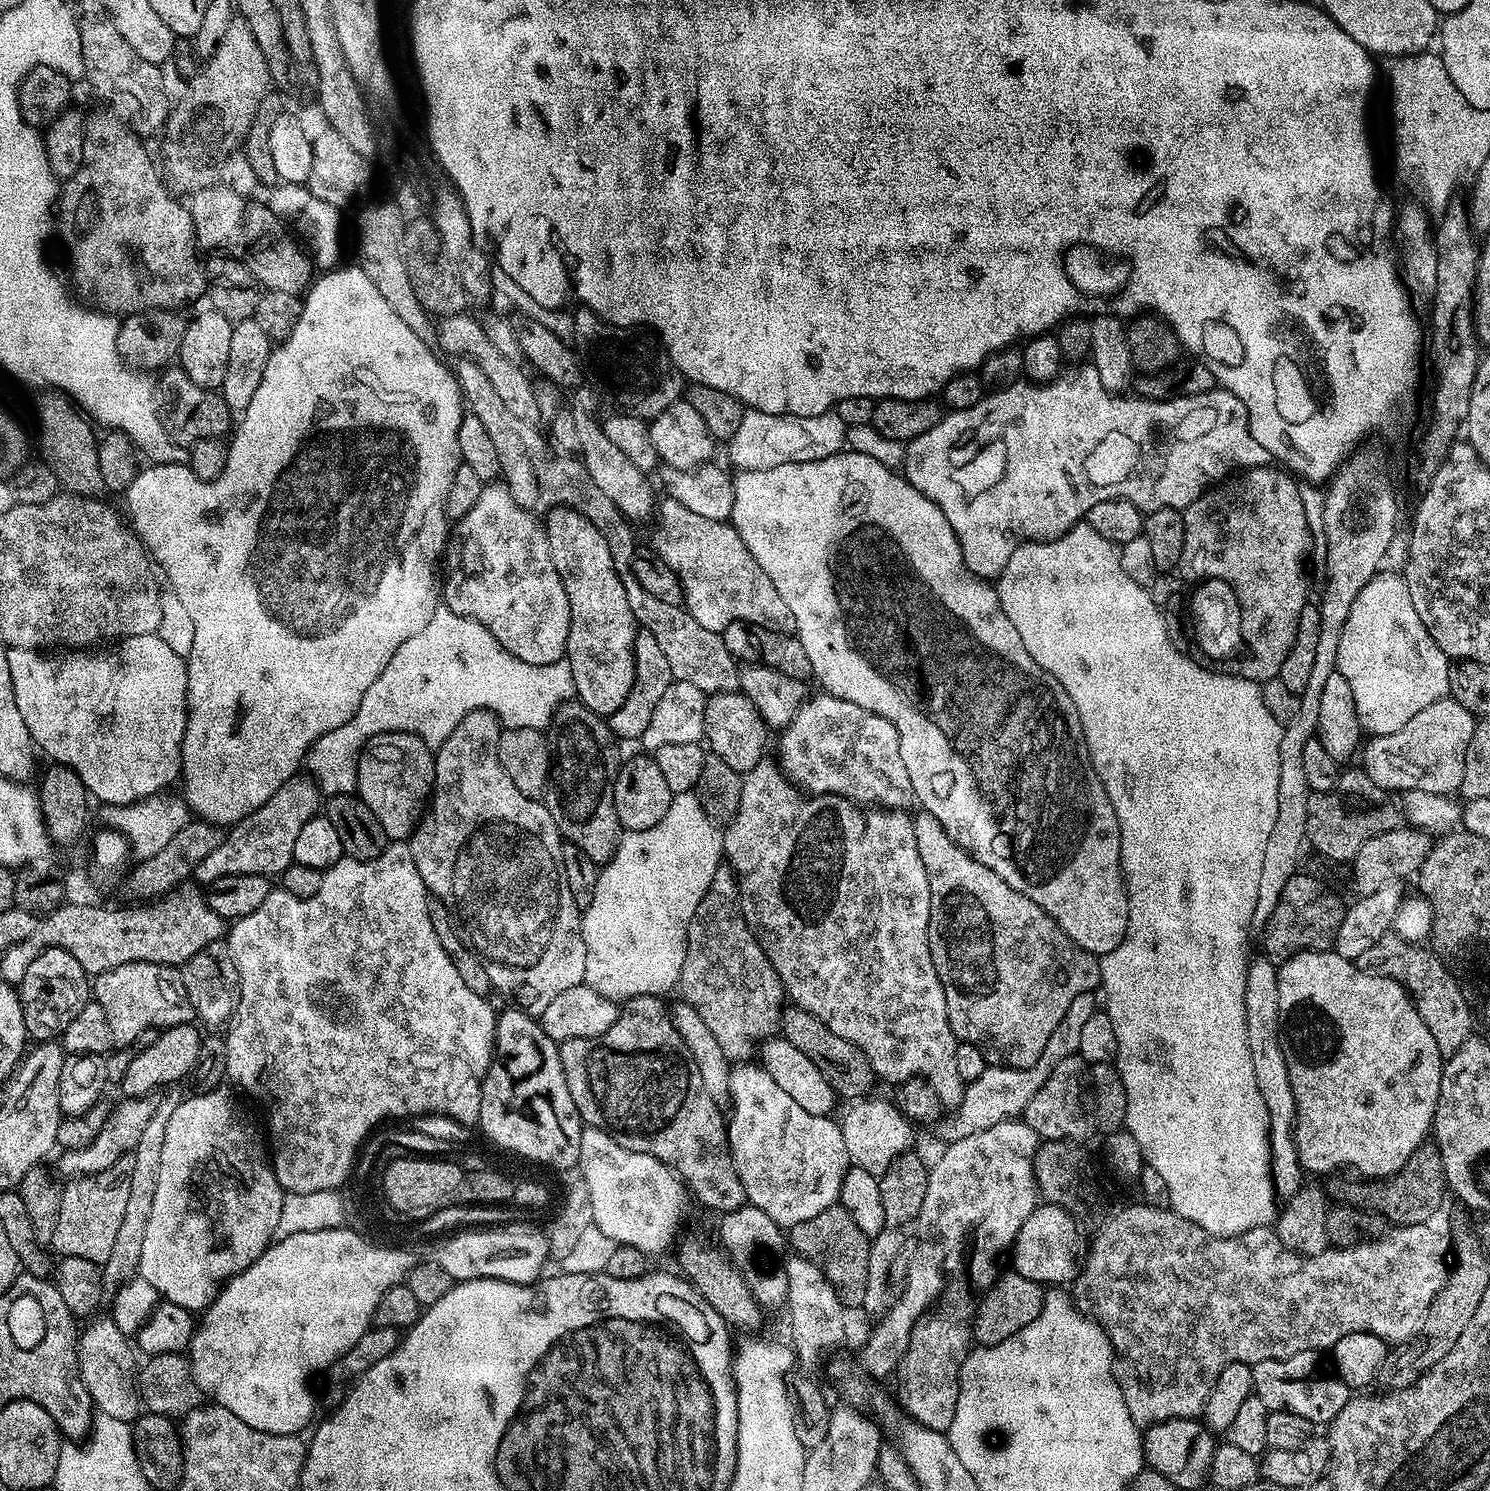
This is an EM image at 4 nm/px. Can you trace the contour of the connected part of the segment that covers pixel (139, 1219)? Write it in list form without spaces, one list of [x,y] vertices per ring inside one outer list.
[[[168,1096],[156,1105],[156,1114],[146,1122],[146,1130],[142,1138],[138,1138],[136,1151],[131,1153],[132,1173],[130,1174],[130,1195],[126,1201],[125,1215],[121,1221],[121,1229],[114,1238],[107,1262],[101,1267],[104,1289],[114,1292],[131,1277],[140,1266],[143,1239],[146,1236],[146,1226],[149,1224],[150,1210],[153,1209],[154,1190],[157,1189],[158,1168],[161,1165],[162,1142],[166,1140],[166,1126],[170,1122],[170,1114],[174,1114],[177,1097]]]

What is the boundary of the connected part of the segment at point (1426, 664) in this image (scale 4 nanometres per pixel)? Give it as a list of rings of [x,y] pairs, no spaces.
[[[1380,570],[1370,582],[1362,587],[1350,608],[1338,643],[1336,671],[1350,682],[1350,691],[1354,693],[1354,706],[1358,710],[1358,722],[1369,737],[1392,734],[1401,730],[1414,714],[1426,710],[1434,702],[1449,695],[1448,669],[1450,658],[1440,649],[1438,642],[1430,638],[1430,630],[1422,626],[1422,618],[1414,610],[1410,598],[1410,586],[1406,586],[1399,571],[1385,572]]]

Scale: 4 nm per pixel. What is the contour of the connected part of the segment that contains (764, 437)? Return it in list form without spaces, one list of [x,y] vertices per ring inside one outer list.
[[[834,410],[809,417],[748,412],[743,418],[741,429],[727,447],[728,456],[739,471],[773,472],[782,465],[825,460],[843,451],[847,429],[841,416]]]

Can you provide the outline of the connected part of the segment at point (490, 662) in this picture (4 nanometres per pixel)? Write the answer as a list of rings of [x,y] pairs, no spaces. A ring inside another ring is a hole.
[[[447,606],[434,610],[434,618],[430,618],[430,626],[422,630],[422,634],[414,634],[410,642],[404,642],[390,658],[386,670],[370,686],[366,698],[358,706],[358,710],[338,730],[318,738],[312,743],[306,757],[306,772],[320,787],[325,797],[351,796],[356,792],[356,775],[360,754],[369,742],[383,737],[385,734],[415,734],[436,750],[445,744],[459,723],[471,712],[492,712],[505,729],[538,728],[547,729],[553,723],[560,710],[560,705],[567,704],[575,697],[576,687],[572,671],[567,659],[539,668],[533,664],[514,658],[503,648],[476,620],[467,614],[459,616],[451,612]]]

